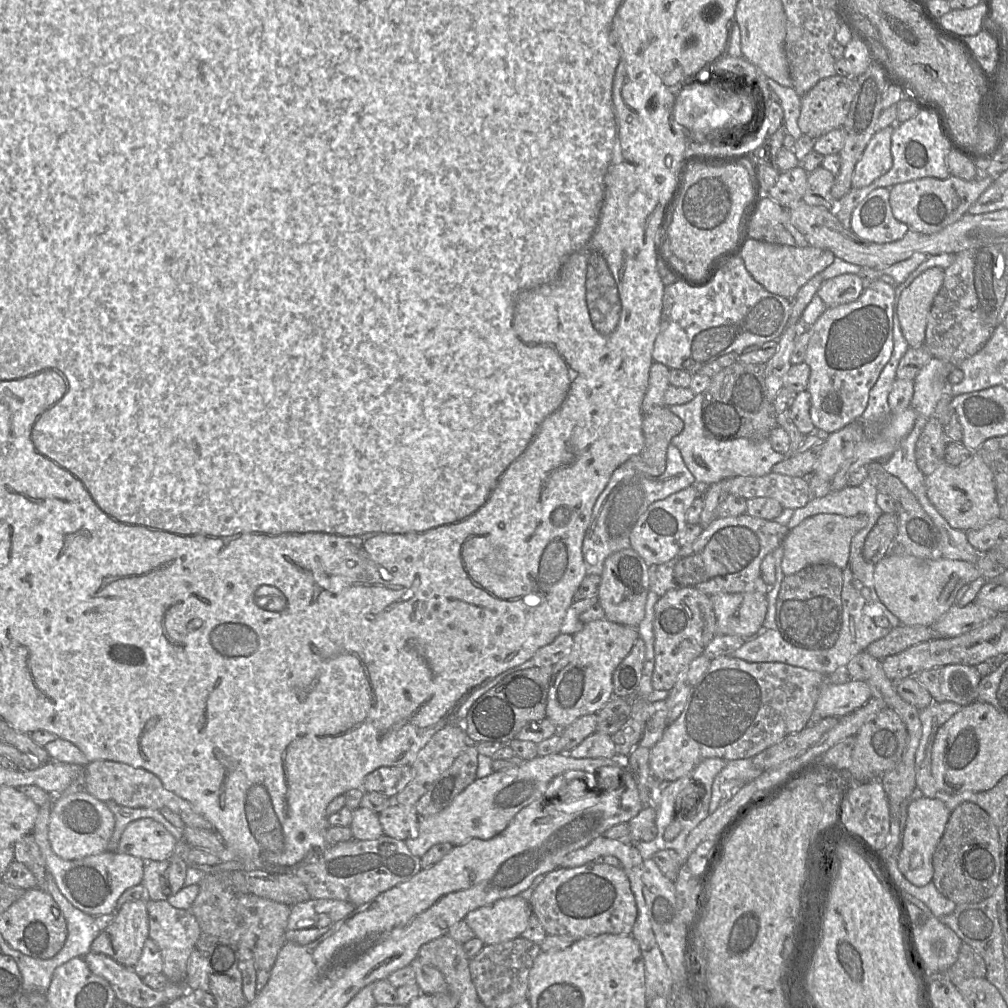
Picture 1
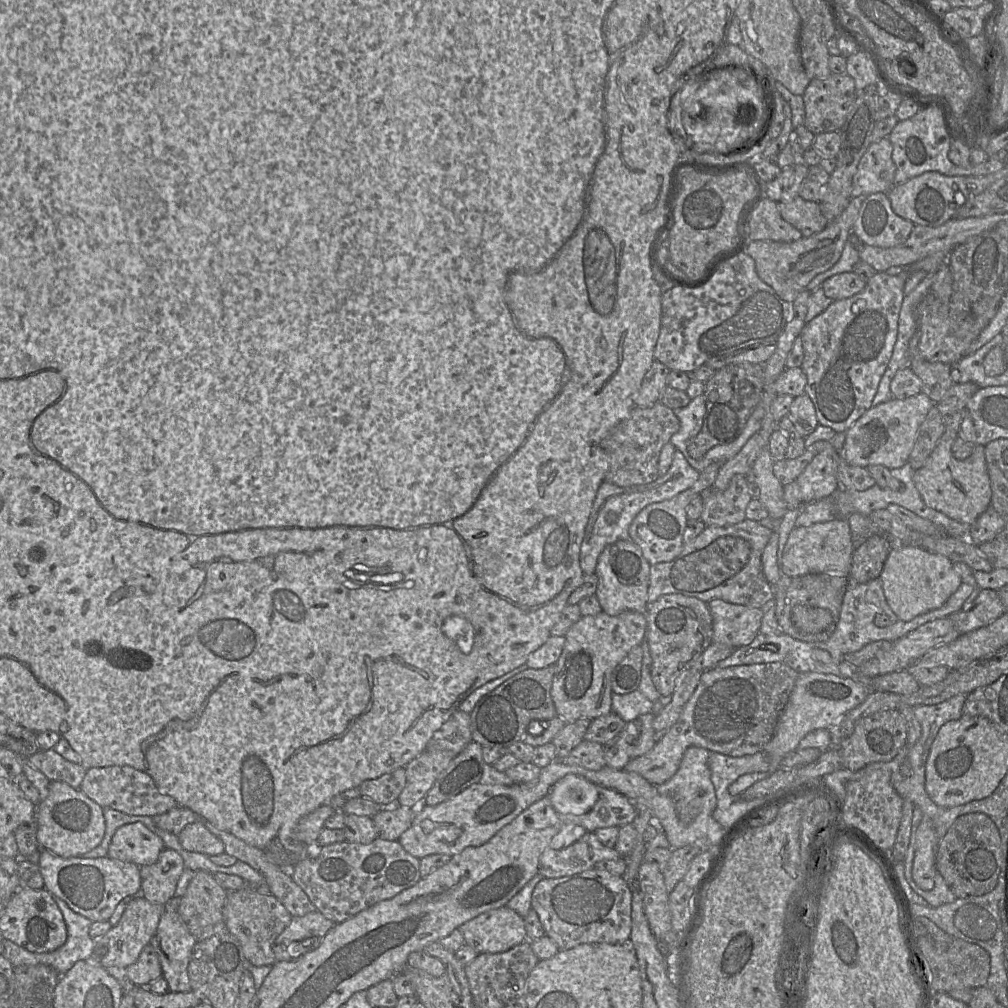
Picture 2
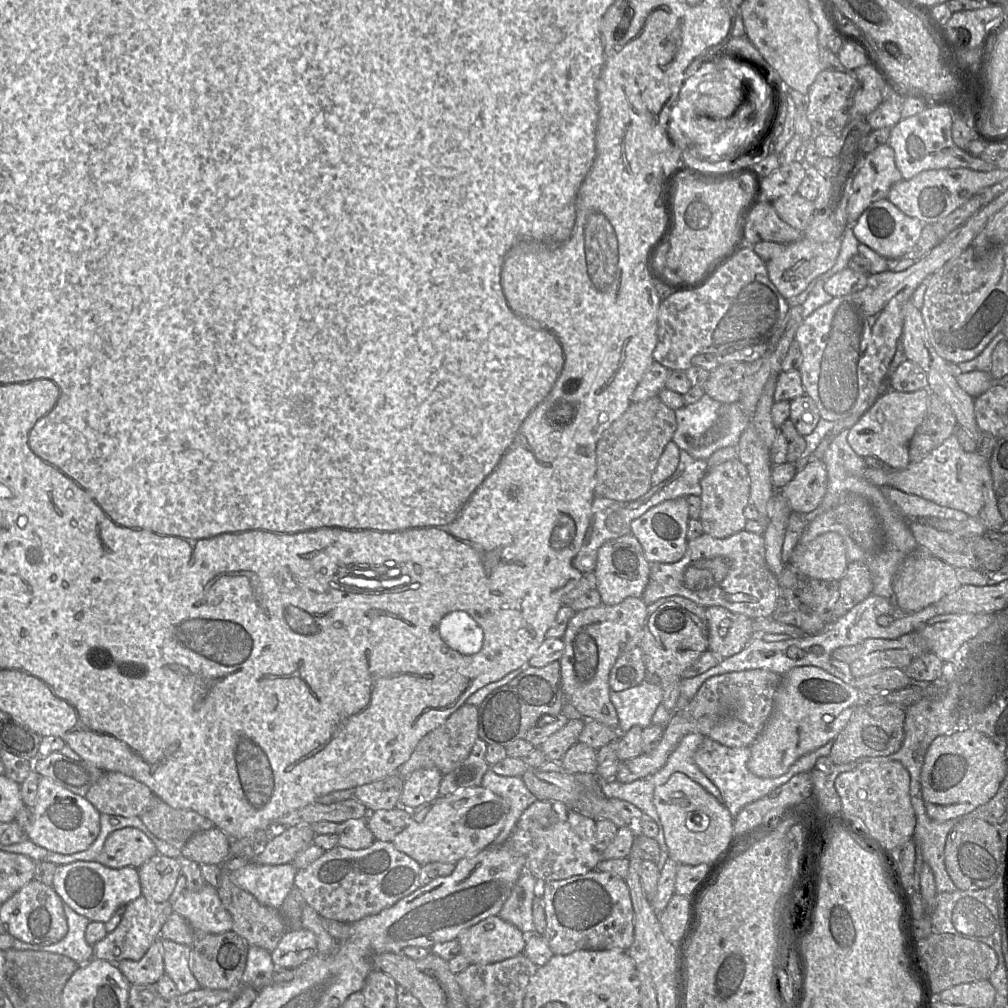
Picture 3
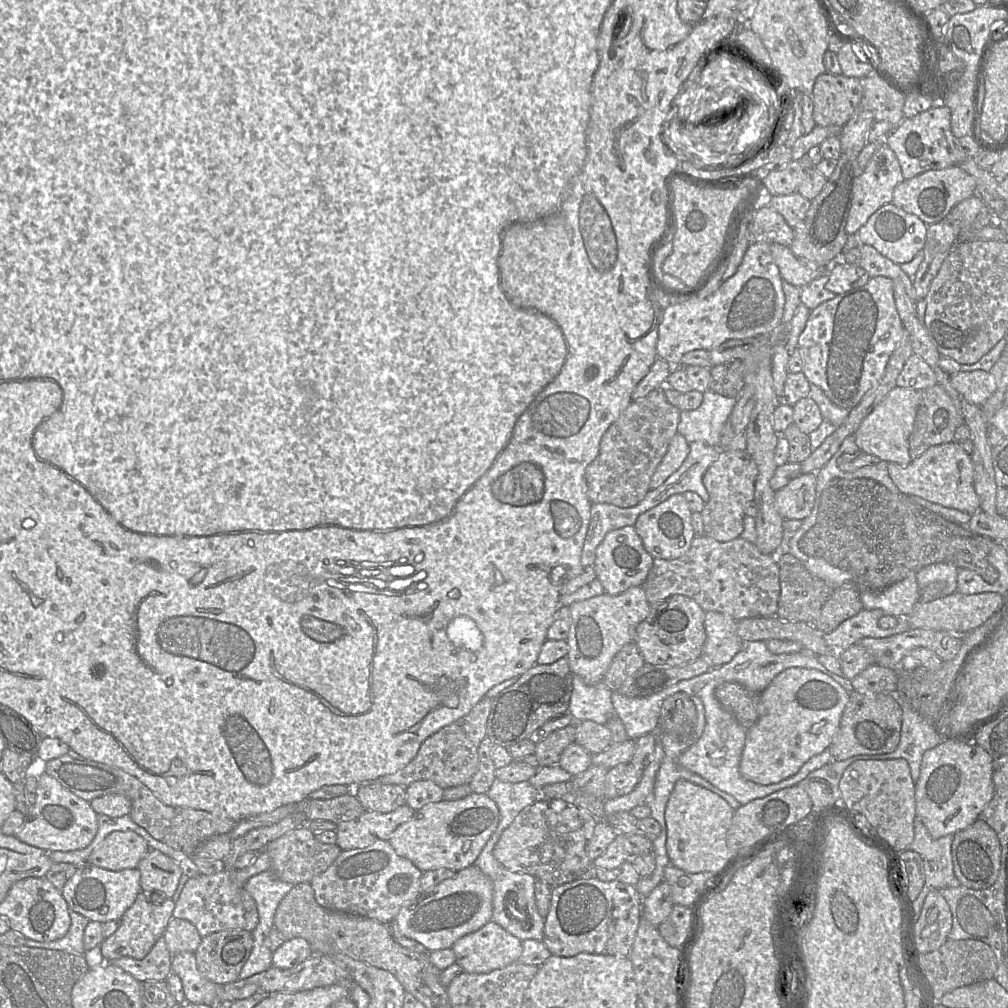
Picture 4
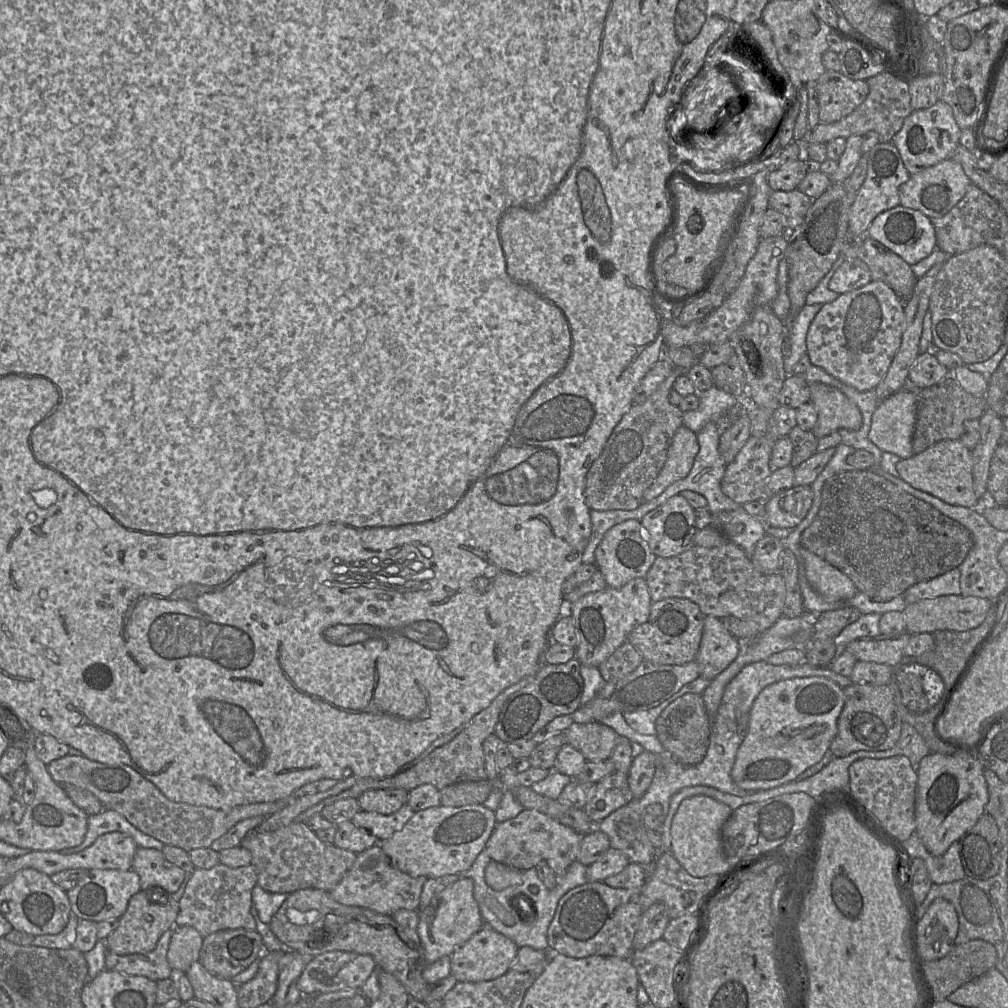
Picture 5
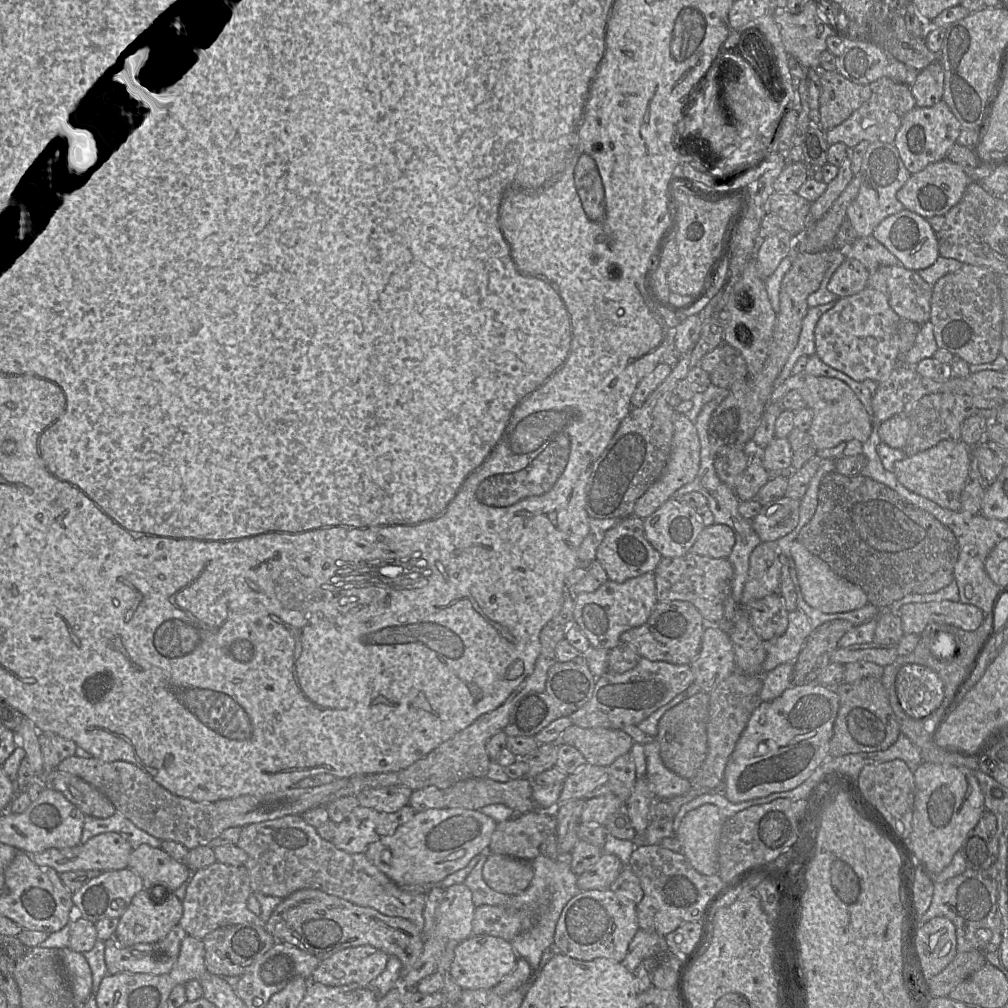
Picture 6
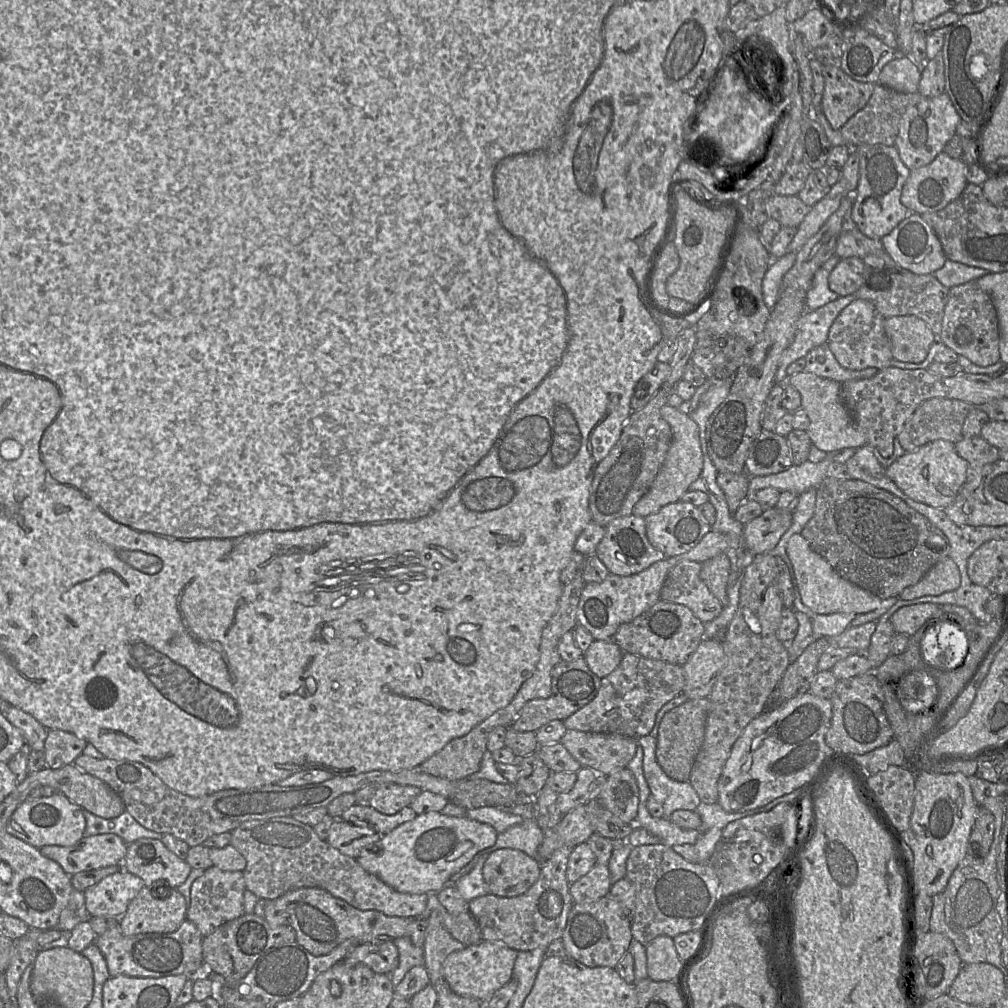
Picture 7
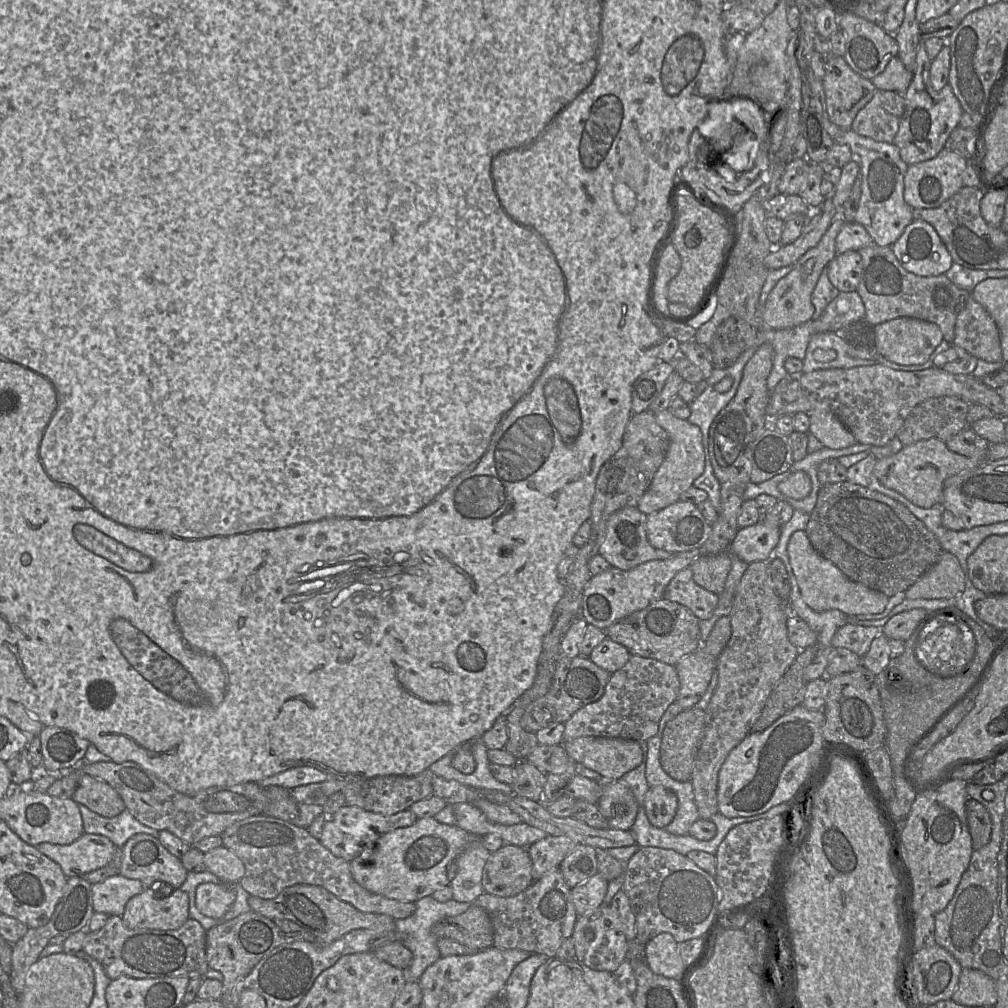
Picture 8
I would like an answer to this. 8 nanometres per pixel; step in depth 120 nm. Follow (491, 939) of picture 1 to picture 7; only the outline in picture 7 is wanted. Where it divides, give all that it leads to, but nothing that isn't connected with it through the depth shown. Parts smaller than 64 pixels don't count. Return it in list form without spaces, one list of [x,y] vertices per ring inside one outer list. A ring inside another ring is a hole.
[[[481,941],[450,954],[442,965],[443,976],[451,990],[463,997],[483,1001],[513,978],[518,951],[506,945]]]

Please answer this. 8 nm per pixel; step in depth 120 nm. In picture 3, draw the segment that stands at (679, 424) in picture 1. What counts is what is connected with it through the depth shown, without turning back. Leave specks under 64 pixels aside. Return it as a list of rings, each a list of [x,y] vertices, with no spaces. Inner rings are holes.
[[[658,396],[640,402],[632,402],[619,419],[614,421],[603,432],[597,442],[595,497],[630,502],[646,494],[652,487],[651,477],[656,469],[658,460],[667,443],[672,440],[676,428],[675,410],[669,408]]]

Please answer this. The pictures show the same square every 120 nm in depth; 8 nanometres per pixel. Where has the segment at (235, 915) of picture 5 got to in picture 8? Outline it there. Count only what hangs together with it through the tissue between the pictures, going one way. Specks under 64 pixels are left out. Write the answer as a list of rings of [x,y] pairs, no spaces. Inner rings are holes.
[[[202,883],[196,890],[196,907],[205,916],[220,919],[231,908],[236,899],[236,893],[217,883]]]

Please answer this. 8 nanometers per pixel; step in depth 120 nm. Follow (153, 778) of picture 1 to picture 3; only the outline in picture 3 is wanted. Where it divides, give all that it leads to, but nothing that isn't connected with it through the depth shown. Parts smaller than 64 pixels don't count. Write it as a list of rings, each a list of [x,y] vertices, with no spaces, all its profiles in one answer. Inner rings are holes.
[[[105,772],[85,798],[100,812],[124,817],[139,816],[150,806],[154,793],[144,783],[121,772]]]

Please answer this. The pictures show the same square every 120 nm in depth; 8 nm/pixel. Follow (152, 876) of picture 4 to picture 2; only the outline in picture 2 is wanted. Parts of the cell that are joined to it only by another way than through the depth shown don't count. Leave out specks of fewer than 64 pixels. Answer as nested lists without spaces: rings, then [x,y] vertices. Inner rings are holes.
[[[165,848],[155,863],[140,867],[140,895],[151,903],[164,905],[175,895],[184,868],[182,856],[173,849]]]

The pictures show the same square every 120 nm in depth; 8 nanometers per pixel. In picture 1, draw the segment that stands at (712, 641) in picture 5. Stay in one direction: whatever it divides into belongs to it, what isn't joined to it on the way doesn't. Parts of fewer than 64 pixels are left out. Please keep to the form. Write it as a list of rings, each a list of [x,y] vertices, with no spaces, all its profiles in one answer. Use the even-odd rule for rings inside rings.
[[[719,593],[711,597],[717,620],[717,635],[749,640],[763,630],[767,596],[760,593]]]

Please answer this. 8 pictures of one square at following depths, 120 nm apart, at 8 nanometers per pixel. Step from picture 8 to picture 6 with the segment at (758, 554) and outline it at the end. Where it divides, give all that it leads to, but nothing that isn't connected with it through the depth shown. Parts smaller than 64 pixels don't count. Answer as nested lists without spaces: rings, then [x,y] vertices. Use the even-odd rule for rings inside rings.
[[[782,497],[763,505],[760,513],[751,521],[754,531],[762,543],[775,543],[792,532],[799,522],[800,500]]]

